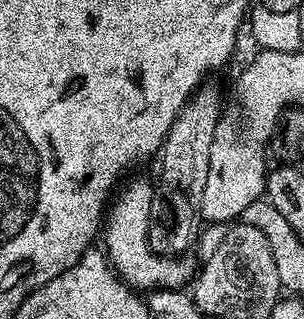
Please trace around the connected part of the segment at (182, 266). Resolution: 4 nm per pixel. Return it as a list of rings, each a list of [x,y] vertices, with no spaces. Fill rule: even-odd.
[[[136,179],[124,192],[121,190],[111,200],[102,224],[102,247],[113,271],[137,292],[184,289],[193,282],[197,274],[197,260],[188,259],[192,257],[153,255],[148,248],[148,207],[152,204],[152,188],[153,184],[149,180],[147,183],[144,179]]]

